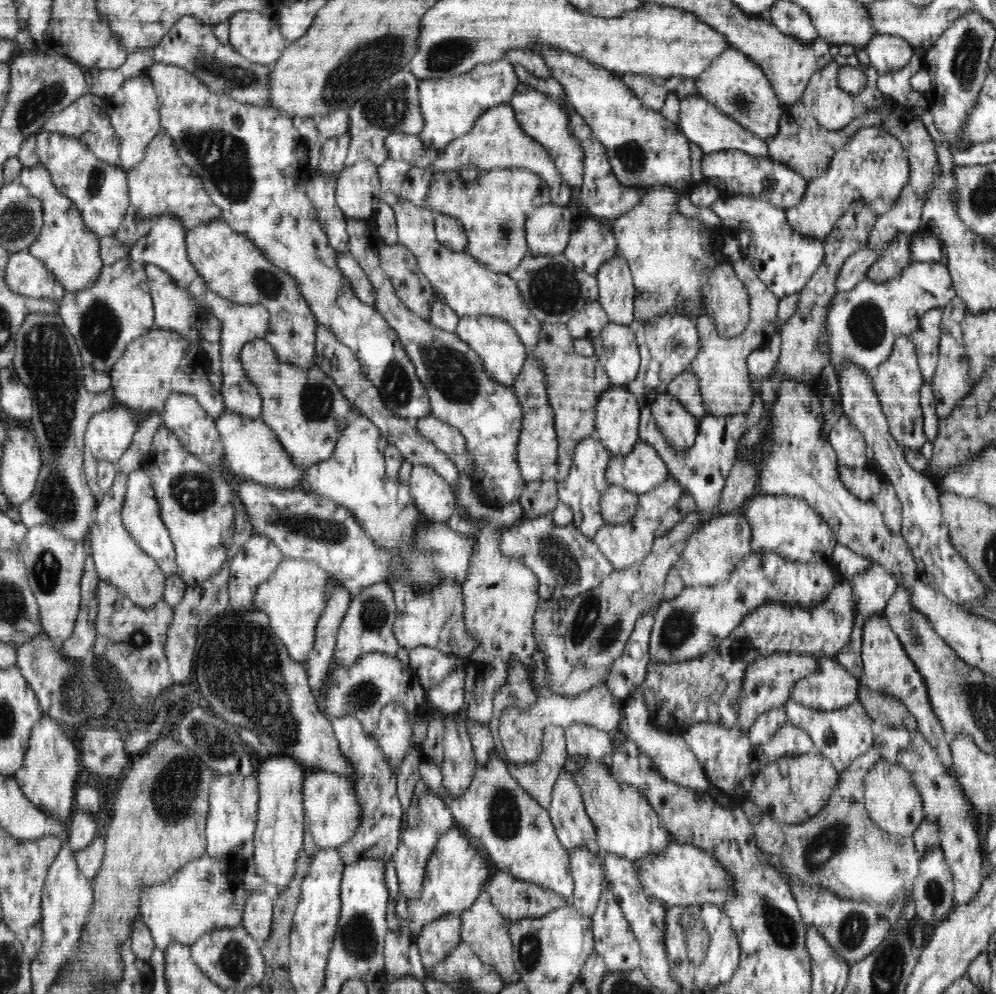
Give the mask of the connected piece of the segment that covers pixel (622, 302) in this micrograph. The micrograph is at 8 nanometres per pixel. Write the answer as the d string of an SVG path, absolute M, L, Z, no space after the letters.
M619 255L606 262L596 276L599 304L610 322L632 327L635 319L635 292L630 265Z

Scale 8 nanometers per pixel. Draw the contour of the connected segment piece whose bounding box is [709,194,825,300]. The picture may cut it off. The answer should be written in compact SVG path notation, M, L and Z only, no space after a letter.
M745 194L726 195L709 207L721 218L724 228L732 229L745 260L751 263L759 280L779 300L799 293L824 261L825 249L822 240L798 234L790 227L786 211L764 199Z

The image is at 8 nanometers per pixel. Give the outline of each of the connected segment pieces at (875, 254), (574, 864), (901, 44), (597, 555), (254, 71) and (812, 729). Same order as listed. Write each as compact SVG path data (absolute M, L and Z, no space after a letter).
M866 246L848 257L838 274L835 289L847 292L866 280L869 269L878 261L880 254L880 251Z
M578 848L569 854L573 878L570 901L587 921L594 914L604 888L602 863L603 859L596 857L588 849Z
M886 34L874 36L863 49L879 76L906 66L914 54L904 39Z
M550 514L540 517L524 518L514 526L502 526L500 533L500 551L508 559L518 559L538 576L538 595L542 600L571 599L585 590L597 588L597 586L614 572L612 563L604 556L595 541L584 536L572 522L568 526L555 526Z
M186 15L179 18L171 30L151 48L156 63L179 66L195 76L210 92L226 94L242 104L265 106L269 102L269 70L271 66L246 60L229 44L222 44L214 35L213 26Z
M791 699L784 705L787 712L785 721L803 729L811 737L816 751L832 762L839 772L852 765L861 755L867 754L873 746L875 734L872 731L872 719L858 700L831 711L811 709Z

